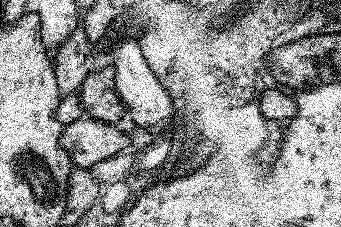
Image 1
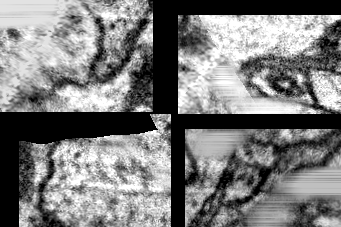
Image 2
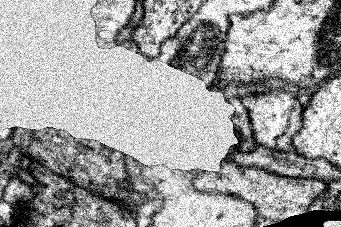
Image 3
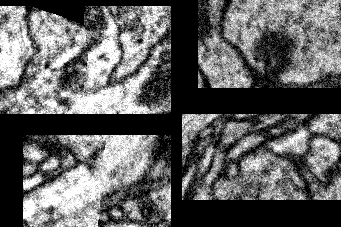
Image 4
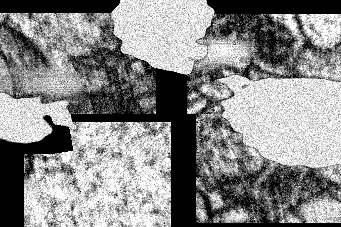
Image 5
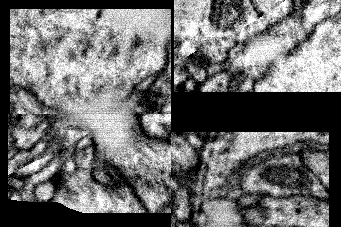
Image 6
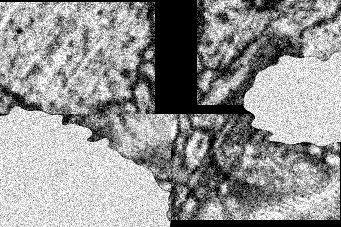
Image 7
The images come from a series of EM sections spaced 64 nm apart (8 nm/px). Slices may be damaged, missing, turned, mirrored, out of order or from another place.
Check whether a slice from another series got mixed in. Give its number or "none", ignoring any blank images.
1

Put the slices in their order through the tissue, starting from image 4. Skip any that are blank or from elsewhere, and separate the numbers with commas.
4, 2, 6, 3, 7, 5

